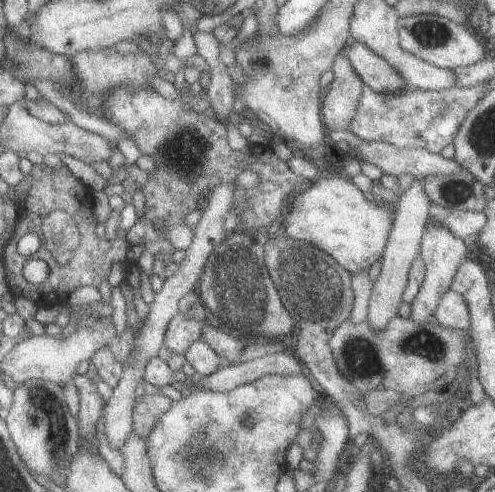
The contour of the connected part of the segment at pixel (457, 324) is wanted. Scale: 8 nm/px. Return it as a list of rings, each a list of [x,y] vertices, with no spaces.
[[[450,290],[442,298],[436,315],[438,323],[447,328],[468,330],[468,326],[470,326],[471,316],[468,302],[462,294],[454,290]]]

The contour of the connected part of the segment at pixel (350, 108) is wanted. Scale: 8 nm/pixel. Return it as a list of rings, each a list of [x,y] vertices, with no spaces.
[[[345,49],[336,60],[335,66],[333,67],[336,78],[334,82],[332,82],[332,85],[325,89],[323,98],[323,120],[330,131],[351,131],[352,122],[358,115],[363,94],[366,90],[366,84],[362,76],[360,76],[358,70],[354,68],[354,64],[352,64],[352,60],[346,56],[346,52],[348,52],[347,49]]]

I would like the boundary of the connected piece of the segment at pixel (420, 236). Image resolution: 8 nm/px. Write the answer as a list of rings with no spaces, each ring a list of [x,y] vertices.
[[[415,178],[408,190],[400,196],[397,208],[395,226],[392,230],[391,238],[381,260],[382,272],[376,280],[371,306],[369,310],[369,320],[376,330],[384,330],[394,318],[399,317],[400,306],[405,302],[405,293],[409,286],[409,278],[416,260],[421,256],[421,246],[426,235],[426,228],[429,224],[433,203],[424,188],[424,179]]]

